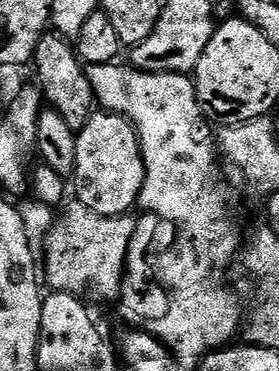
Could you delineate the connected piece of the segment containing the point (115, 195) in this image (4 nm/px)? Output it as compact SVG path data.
M95 111L83 123L81 129L77 130L76 163L72 184L76 200L84 207L96 211L96 215L121 217L129 214L130 208L138 205L138 196L144 187L144 159L134 126L125 117L121 117L119 113Z

